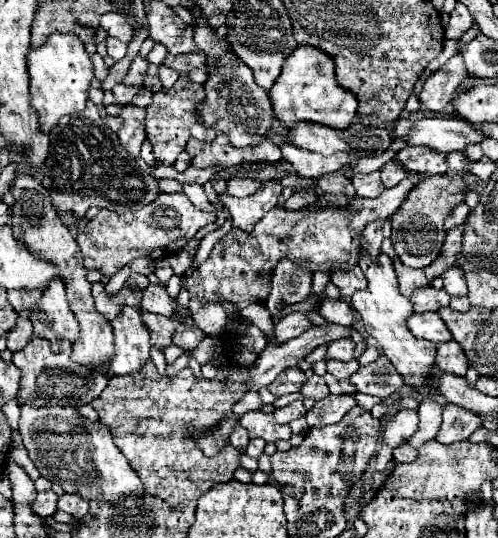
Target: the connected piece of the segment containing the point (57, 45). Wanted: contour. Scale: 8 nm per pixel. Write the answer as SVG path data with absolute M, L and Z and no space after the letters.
M55 33L39 49L31 49L27 55L27 69L31 77L31 105L39 115L39 125L45 135L57 125L59 117L79 113L87 107L89 85L95 77L93 63L85 53L85 45L73 33Z

